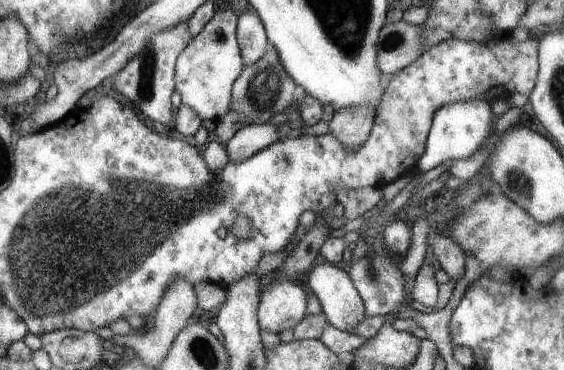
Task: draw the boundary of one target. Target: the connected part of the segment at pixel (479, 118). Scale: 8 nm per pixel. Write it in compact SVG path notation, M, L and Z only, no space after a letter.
M469 98L441 106L432 115L431 129L424 143L424 153L416 163L416 172L425 172L447 159L468 158L491 131L491 105L481 98Z

